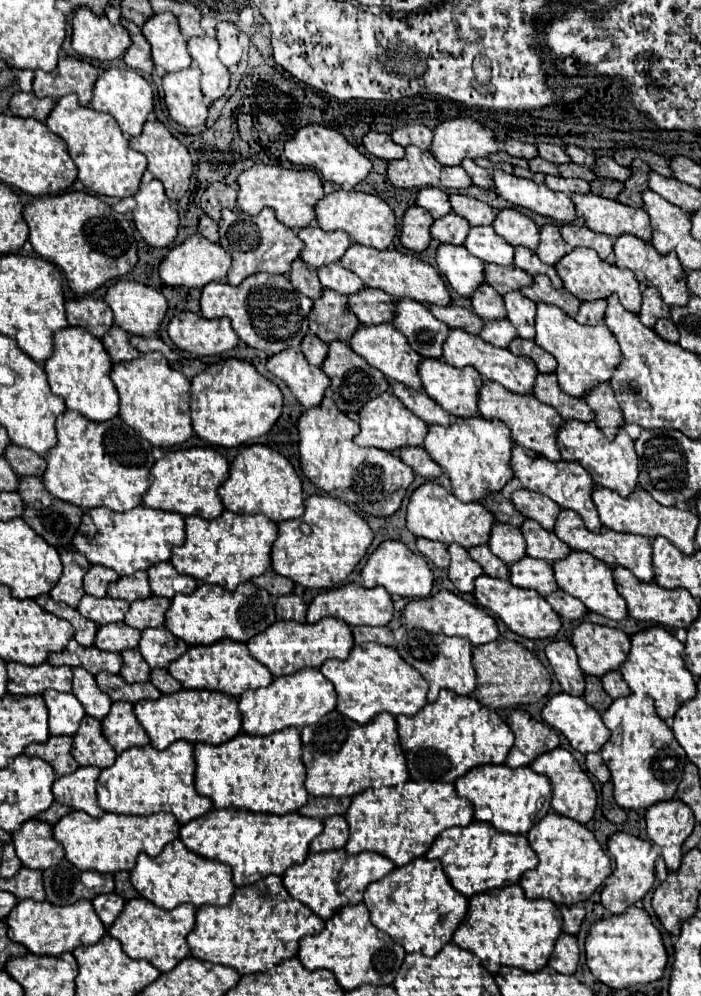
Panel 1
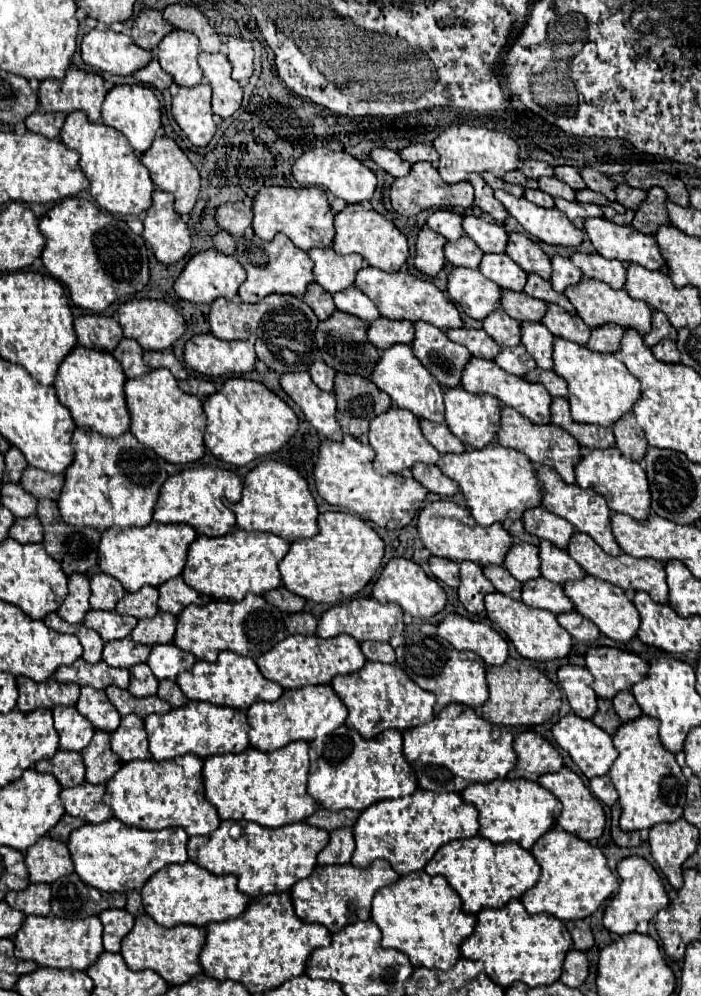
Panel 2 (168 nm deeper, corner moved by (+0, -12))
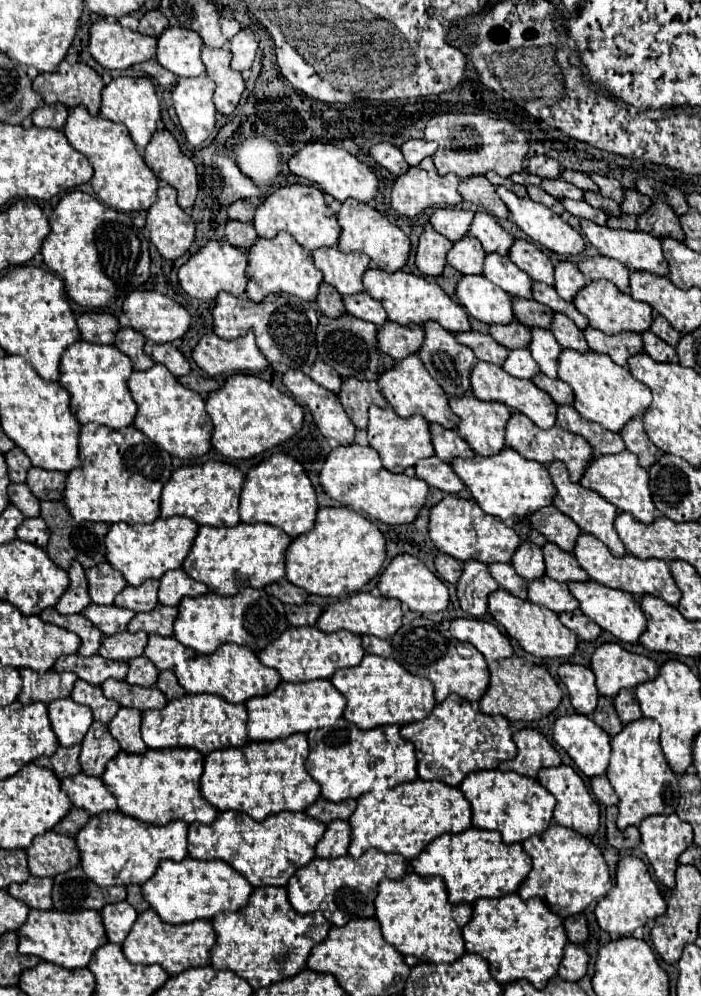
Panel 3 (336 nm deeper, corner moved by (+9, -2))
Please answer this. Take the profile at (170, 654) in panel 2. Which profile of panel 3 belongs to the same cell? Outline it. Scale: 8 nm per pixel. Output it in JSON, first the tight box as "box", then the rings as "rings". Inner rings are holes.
{"box":[145,636,195,673],"rings":[[[149,636],[145,656],[157,666],[157,670],[173,670],[175,673],[175,668],[185,664],[191,656],[195,656],[195,652],[177,642],[173,636]]]}

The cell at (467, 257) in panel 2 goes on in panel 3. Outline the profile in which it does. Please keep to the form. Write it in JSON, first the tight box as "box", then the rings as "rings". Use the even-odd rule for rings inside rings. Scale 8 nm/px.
{"box":[447,236,485,274],"rings":[[[463,236],[461,240],[453,242],[453,248],[447,252],[447,262],[459,270],[461,274],[481,274],[485,250],[481,242],[473,236]]]}

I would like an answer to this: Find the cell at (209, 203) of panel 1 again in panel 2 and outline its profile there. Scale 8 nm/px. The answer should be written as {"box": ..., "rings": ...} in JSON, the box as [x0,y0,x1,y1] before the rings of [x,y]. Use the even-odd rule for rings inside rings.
{"box":[216,202,252,240],"rings":[[[244,202],[222,204],[216,212],[216,222],[222,230],[228,230],[236,240],[244,236],[244,230],[252,224],[252,208]]]}

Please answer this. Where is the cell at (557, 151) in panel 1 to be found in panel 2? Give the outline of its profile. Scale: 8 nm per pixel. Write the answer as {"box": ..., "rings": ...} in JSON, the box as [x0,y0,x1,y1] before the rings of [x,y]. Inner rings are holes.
{"box":[554,166,586,190],"rings":[[[558,166],[554,170],[556,170],[556,178],[566,182],[570,188],[574,188],[574,190],[586,188],[586,184],[584,184],[584,180],[582,180],[582,176],[580,176],[580,172],[576,168],[572,168],[572,166]]]}

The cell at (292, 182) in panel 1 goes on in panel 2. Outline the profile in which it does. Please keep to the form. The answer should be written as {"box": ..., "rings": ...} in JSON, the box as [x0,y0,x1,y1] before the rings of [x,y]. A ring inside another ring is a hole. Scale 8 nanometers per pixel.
{"box":[252,186,334,252],"rings":[[[270,186],[262,188],[254,198],[254,220],[252,228],[262,240],[274,240],[278,232],[288,236],[300,250],[308,252],[312,248],[326,248],[334,240],[334,214],[326,200],[322,188],[282,188]]]}

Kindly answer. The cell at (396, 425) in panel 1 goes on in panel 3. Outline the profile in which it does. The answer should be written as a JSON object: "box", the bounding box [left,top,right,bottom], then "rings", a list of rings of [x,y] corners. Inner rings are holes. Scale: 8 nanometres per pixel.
{"box":[367,406,433,472],"rings":[[[371,406],[367,432],[369,432],[369,446],[379,452],[383,468],[387,468],[389,472],[403,472],[405,468],[415,466],[415,462],[419,458],[429,458],[433,454],[433,444],[431,444],[427,420],[421,416],[401,418],[393,408]]]}

